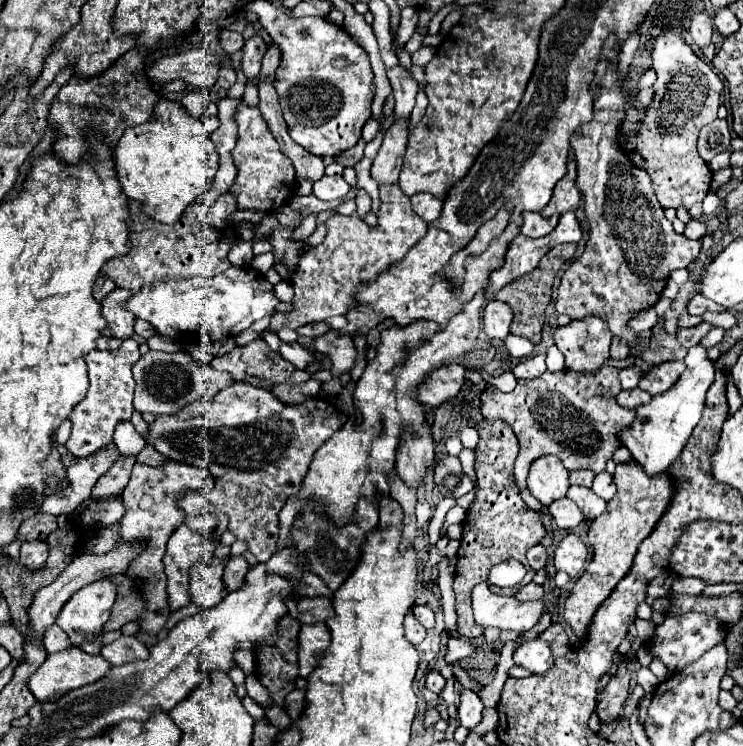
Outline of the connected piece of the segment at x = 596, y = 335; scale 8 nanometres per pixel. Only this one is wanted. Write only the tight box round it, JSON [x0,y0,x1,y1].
[554,315,612,371]

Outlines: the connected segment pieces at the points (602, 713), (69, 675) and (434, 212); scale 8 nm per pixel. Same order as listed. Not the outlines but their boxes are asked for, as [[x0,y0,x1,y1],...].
[[596,657,630,723],[28,647,110,703],[410,193,442,223]]

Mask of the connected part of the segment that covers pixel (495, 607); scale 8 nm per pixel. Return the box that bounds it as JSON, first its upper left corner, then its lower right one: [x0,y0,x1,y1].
[472,583,548,633]

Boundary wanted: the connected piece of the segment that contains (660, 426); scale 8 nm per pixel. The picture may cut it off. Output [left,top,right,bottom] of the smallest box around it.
[618,345,714,477]

